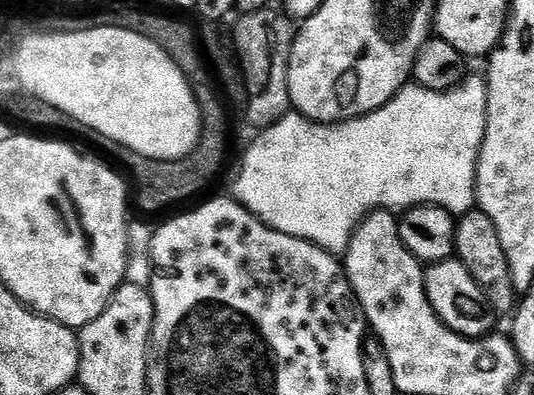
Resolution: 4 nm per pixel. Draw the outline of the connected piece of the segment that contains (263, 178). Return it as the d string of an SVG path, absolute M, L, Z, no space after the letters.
M467 75L461 84L447 92L437 92L417 86L407 86L397 92L392 99L382 108L370 112L366 116L359 116L356 120L344 120L341 124L317 124L307 116L287 114L277 124L259 131L258 137L250 144L246 157L242 160L242 169L238 172L238 181L234 184L233 199L243 204L252 215L263 220L269 228L280 230L286 235L296 238L311 240L314 244L320 245L325 252L335 254L345 253L346 247L350 244L350 238L358 228L358 223L365 216L375 210L399 210L406 208L413 210L418 204L435 204L444 210L451 212L454 217L463 216L471 211L476 204L476 181L478 179L478 152L482 148L482 139L486 129L486 81L481 75Z

